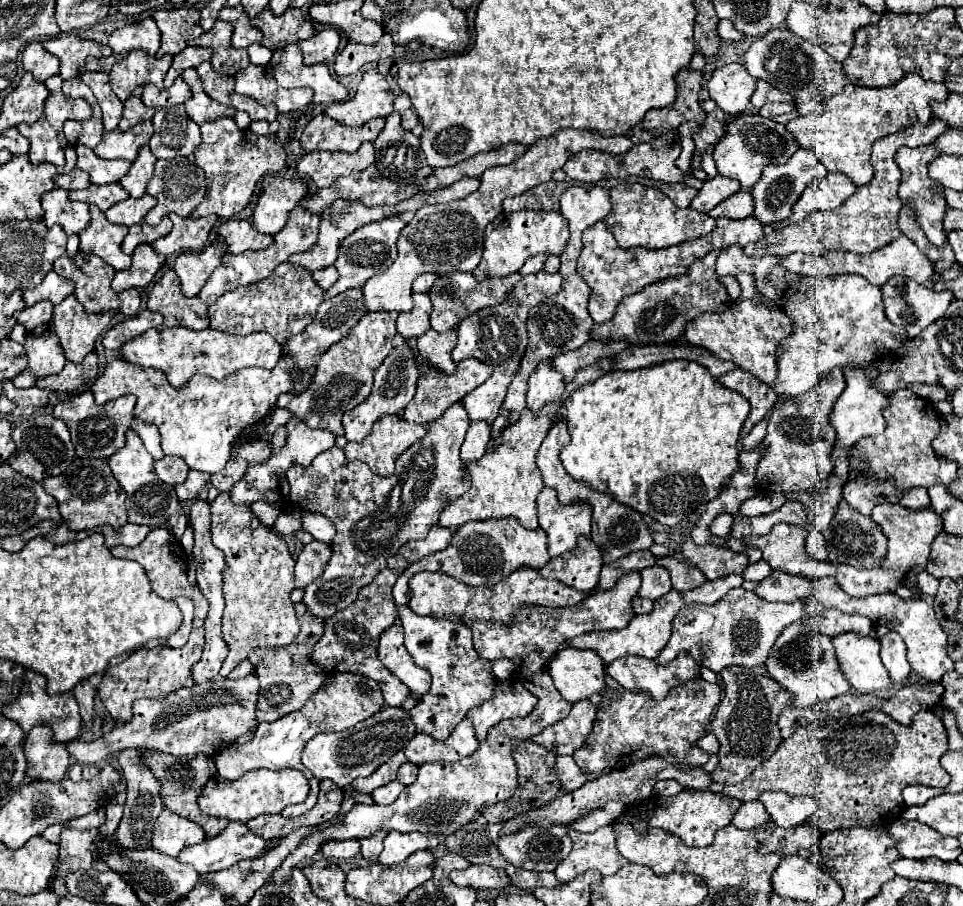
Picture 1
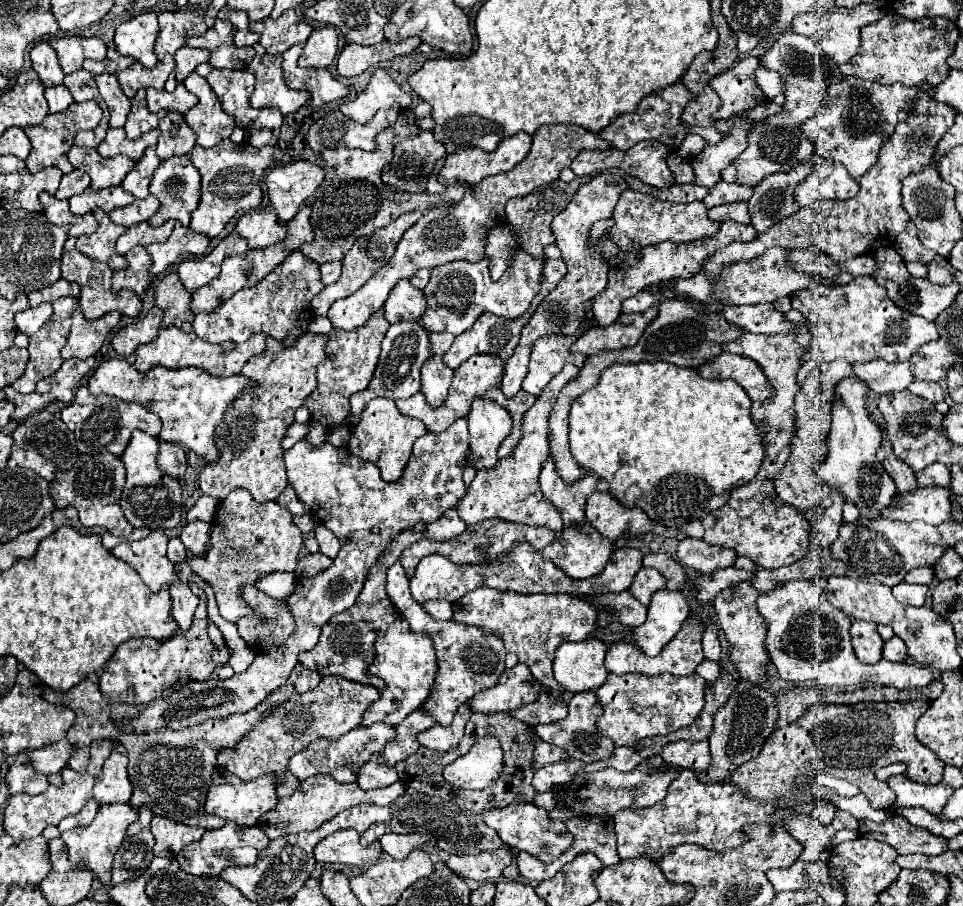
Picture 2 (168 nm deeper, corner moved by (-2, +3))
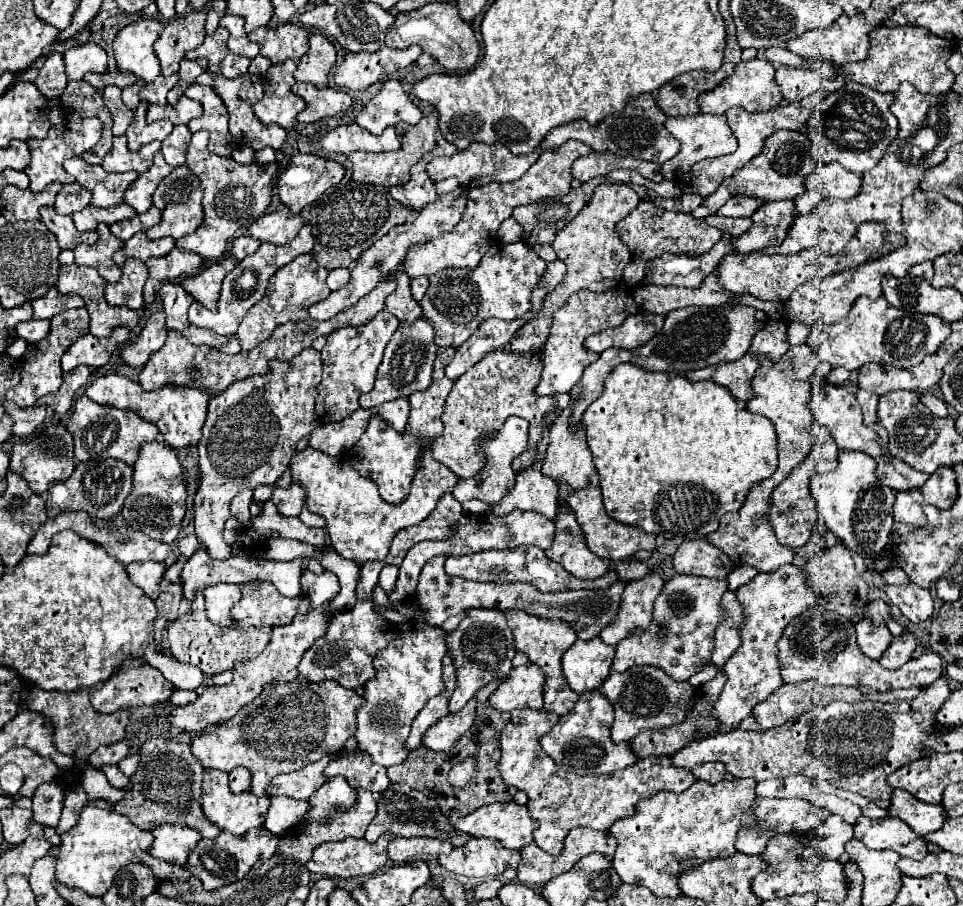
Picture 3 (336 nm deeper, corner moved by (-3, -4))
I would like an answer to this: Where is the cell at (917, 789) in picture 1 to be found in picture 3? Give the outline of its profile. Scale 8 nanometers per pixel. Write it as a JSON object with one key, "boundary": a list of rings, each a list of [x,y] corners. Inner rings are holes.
{"boundary":[[[894,789],[890,797],[888,813],[892,817],[902,819],[908,823],[918,835],[926,835],[930,831],[938,831],[938,827],[946,821],[944,807],[940,805],[926,805],[924,801],[916,799],[904,789]]]}

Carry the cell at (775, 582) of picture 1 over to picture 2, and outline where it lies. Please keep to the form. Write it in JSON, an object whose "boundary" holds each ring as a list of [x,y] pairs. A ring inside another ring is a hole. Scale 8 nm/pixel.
{"boundary":[[[813,578],[813,580],[791,580],[785,582],[781,588],[771,590],[769,594],[763,594],[757,598],[757,608],[765,622],[769,624],[767,630],[767,650],[771,656],[771,662],[775,664],[779,676],[789,682],[801,682],[809,684],[815,682],[817,688],[857,688],[857,686],[893,686],[899,690],[909,690],[909,688],[919,688],[927,686],[929,682],[935,680],[935,674],[931,668],[919,666],[919,664],[907,664],[907,662],[887,662],[879,660],[877,664],[861,664],[853,652],[851,638],[849,638],[849,628],[851,628],[851,618],[841,612],[839,608],[833,608],[829,600],[825,600],[825,578]]]}

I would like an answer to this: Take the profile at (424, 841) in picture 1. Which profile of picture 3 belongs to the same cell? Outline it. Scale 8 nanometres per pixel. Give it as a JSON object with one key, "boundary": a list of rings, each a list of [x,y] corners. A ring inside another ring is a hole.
{"boundary":[[[412,837],[412,839],[392,839],[388,845],[388,857],[396,863],[406,863],[412,859],[424,859],[424,857],[436,857],[444,849],[444,854],[454,850],[449,841],[438,839],[426,839],[426,837]]]}

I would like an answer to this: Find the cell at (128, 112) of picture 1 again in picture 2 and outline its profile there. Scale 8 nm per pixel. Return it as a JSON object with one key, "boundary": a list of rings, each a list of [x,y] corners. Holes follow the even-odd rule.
{"boundary":[[[145,90],[137,92],[135,98],[131,100],[131,112],[127,116],[127,124],[125,124],[125,132],[127,132],[127,138],[131,140],[137,140],[141,134],[157,128],[157,122],[159,118],[163,118],[165,114],[153,114],[147,110],[147,100],[145,100]]]}

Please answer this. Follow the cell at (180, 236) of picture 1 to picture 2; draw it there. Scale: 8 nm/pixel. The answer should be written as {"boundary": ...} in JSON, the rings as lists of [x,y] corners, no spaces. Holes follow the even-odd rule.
{"boundary":[[[175,224],[173,234],[163,244],[149,244],[147,252],[153,260],[151,276],[159,276],[181,258],[199,258],[207,252],[209,238],[201,236],[181,224]]]}

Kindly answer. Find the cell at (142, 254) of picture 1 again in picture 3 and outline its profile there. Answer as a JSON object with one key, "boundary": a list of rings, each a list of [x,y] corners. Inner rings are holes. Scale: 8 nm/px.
{"boundary":[[[128,259],[122,267],[122,279],[106,287],[106,301],[110,305],[126,305],[130,309],[144,307],[142,287],[148,279],[148,267],[138,259]]]}

